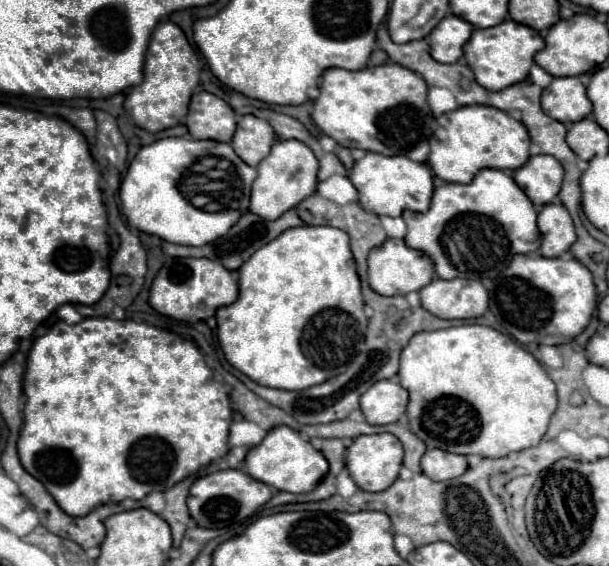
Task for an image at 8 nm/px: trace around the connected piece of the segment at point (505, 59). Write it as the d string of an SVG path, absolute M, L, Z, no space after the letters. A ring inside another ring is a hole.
M508 18L498 26L474 30L470 42L464 46L464 58L480 86L488 90L504 90L528 78L530 66L534 64L534 54L542 48L544 40L536 30L530 30L530 26L522 26Z

